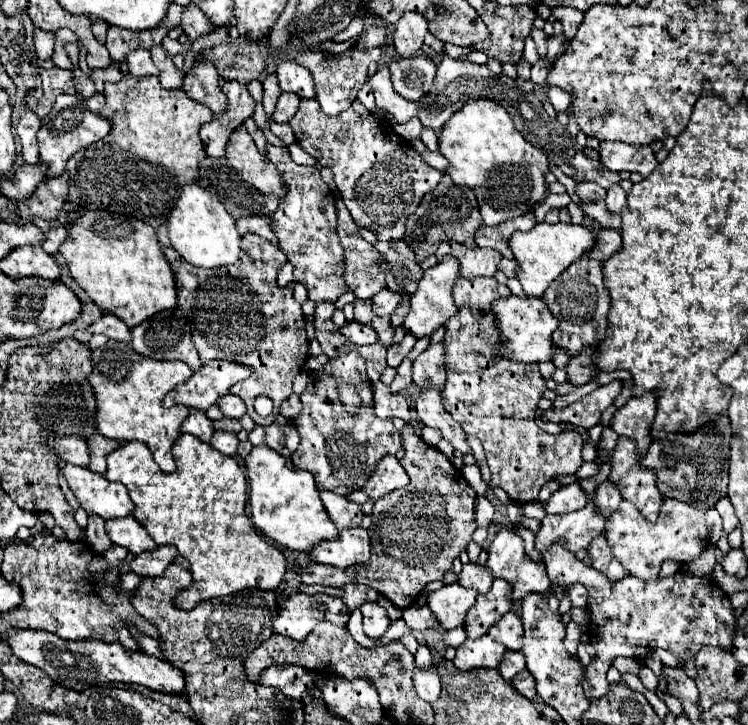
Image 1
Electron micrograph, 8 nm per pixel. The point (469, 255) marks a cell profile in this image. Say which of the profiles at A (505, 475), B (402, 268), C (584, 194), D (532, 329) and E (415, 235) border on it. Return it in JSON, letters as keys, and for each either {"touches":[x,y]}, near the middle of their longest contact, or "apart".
{"A":{"touches":[475,277]},"B":"apart","C":"apart","D":"apart","E":{"touches":[459,243]}}

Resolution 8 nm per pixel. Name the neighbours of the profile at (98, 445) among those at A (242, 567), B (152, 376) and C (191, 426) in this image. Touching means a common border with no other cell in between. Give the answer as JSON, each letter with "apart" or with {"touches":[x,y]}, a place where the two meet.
{"A":{"touches":[108,455]},"B":{"touches":[109,437]},"C":"apart"}

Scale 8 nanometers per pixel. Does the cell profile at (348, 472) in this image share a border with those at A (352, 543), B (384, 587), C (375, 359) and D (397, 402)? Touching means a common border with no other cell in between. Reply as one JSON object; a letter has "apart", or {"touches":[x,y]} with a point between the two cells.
{"A":"apart","B":{"touches":[401,439]},"C":{"touches":[366,366]},"D":{"touches":[372,407]}}

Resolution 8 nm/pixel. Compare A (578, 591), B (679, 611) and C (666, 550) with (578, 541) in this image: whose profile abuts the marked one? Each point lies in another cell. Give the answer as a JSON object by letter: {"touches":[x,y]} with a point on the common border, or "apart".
{"A":"apart","B":{"touches":[556,543]},"C":{"touches":[604,526]}}

